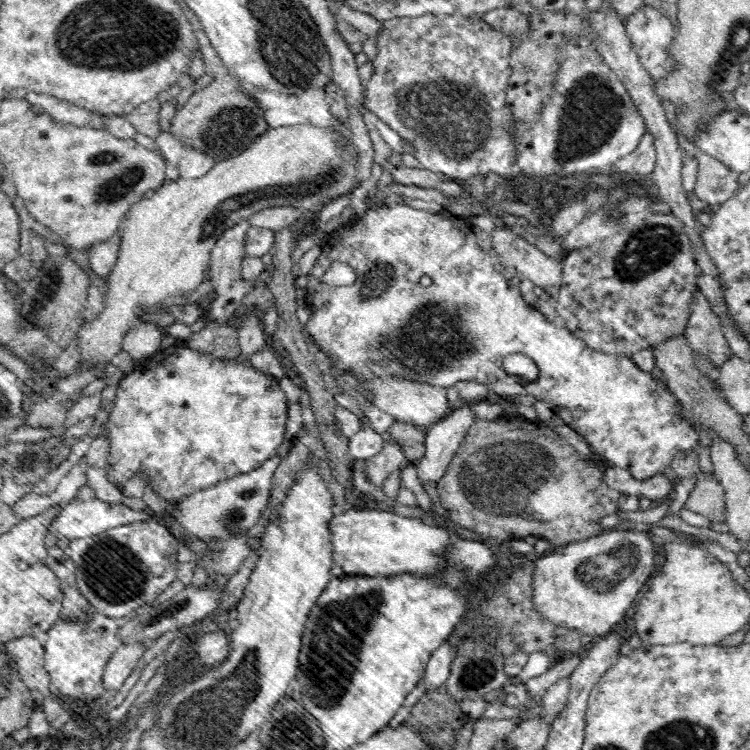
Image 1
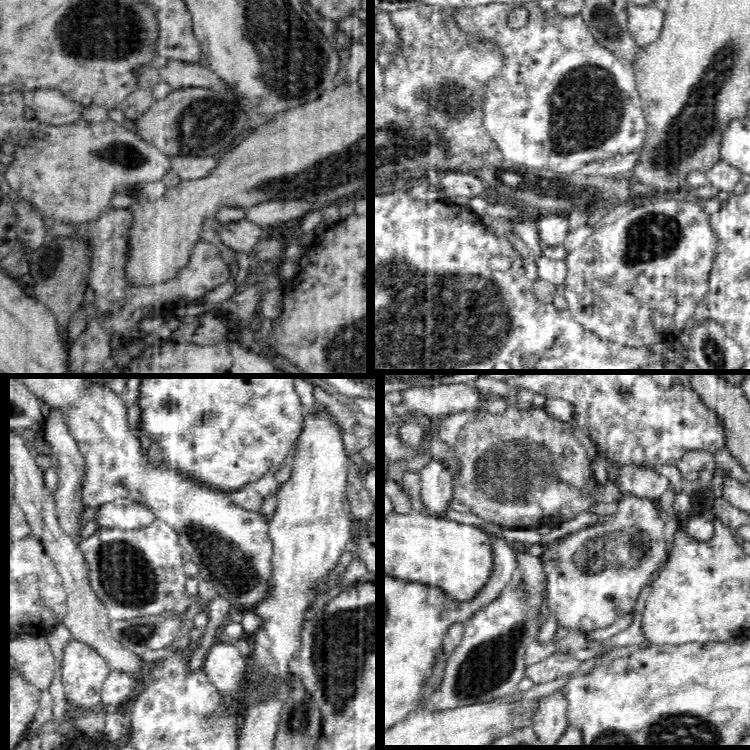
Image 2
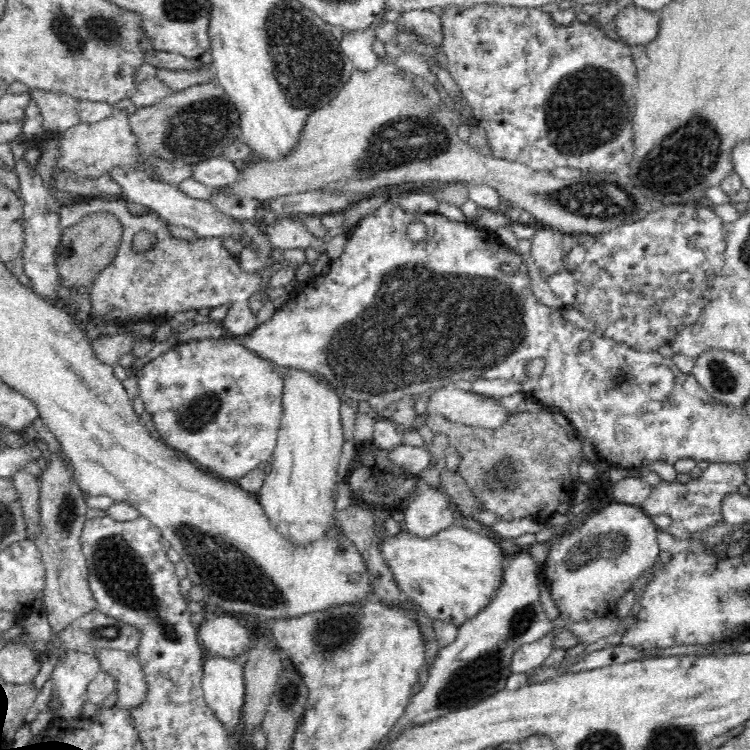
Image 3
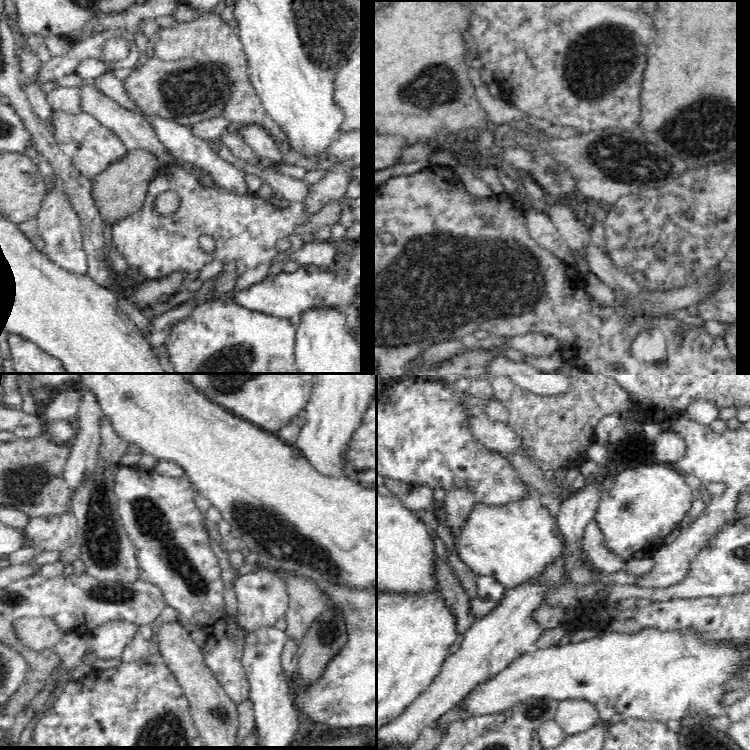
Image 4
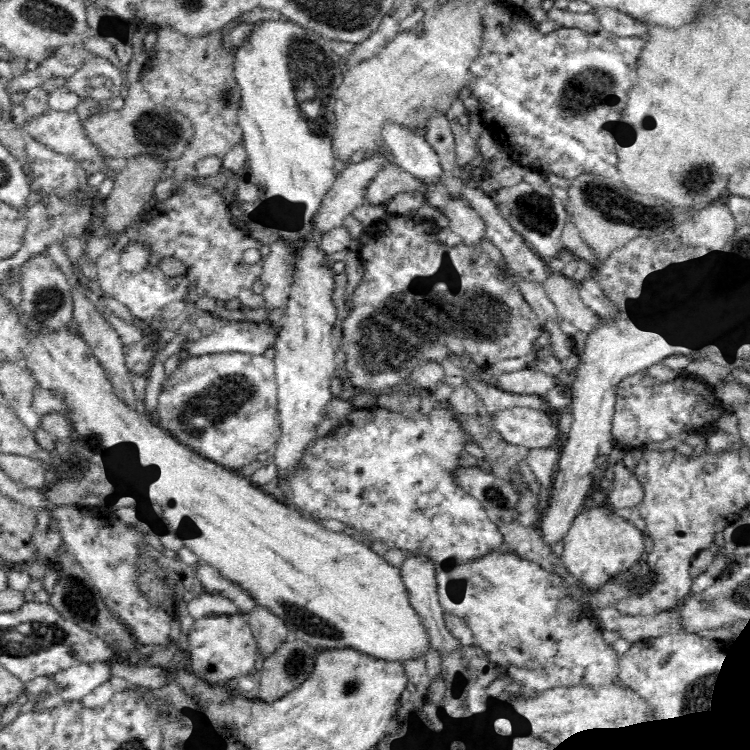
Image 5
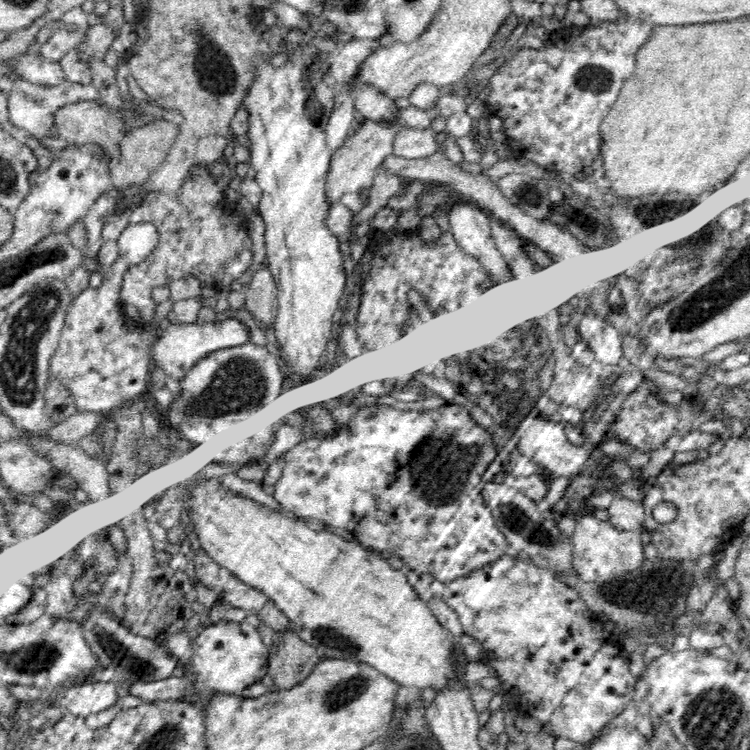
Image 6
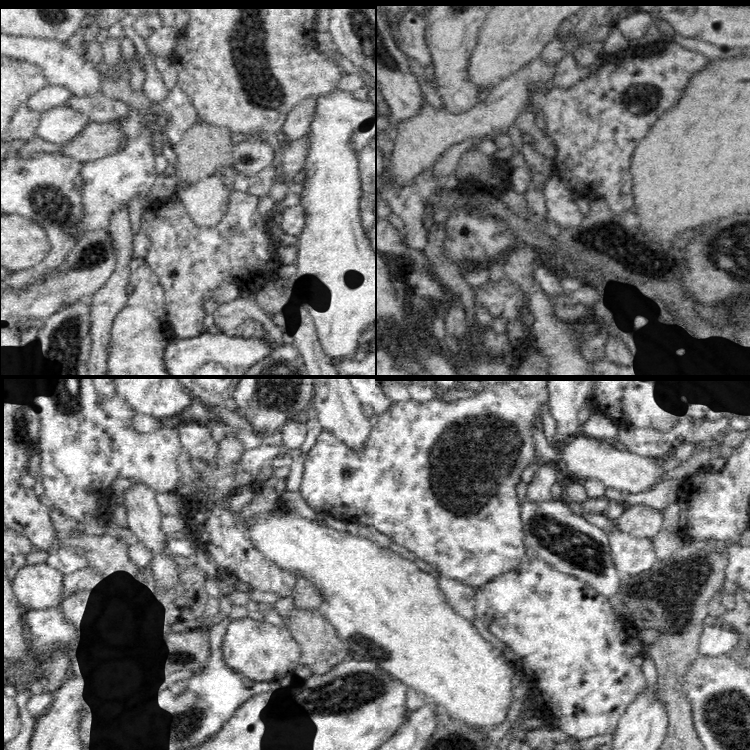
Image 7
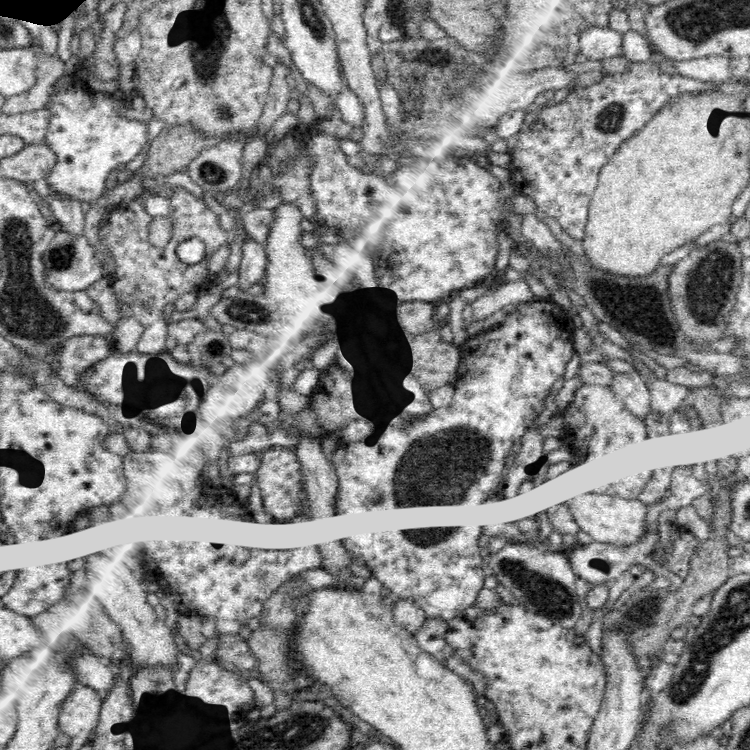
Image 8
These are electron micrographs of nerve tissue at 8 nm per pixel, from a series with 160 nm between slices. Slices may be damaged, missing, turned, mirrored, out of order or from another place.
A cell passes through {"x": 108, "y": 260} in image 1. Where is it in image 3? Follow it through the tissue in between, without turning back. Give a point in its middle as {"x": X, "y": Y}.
{"x": 177, "y": 276}

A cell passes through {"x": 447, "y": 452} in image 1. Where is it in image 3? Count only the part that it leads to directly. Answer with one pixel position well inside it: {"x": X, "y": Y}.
{"x": 430, "y": 514}

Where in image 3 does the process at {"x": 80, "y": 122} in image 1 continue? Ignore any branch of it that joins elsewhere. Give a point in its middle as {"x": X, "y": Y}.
{"x": 58, "y": 111}

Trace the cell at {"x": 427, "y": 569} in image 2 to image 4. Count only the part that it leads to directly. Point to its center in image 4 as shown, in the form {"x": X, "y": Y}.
{"x": 517, "y": 543}

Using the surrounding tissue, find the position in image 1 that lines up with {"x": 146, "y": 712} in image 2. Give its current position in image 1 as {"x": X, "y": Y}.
{"x": 136, "y": 708}

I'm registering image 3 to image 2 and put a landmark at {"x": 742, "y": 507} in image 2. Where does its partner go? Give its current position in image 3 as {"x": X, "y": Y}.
{"x": 733, "y": 512}

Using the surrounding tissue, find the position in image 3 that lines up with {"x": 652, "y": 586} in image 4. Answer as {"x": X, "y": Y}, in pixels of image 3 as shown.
{"x": 612, "y": 630}

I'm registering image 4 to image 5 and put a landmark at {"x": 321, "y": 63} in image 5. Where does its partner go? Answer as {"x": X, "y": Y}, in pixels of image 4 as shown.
{"x": 337, "y": 20}

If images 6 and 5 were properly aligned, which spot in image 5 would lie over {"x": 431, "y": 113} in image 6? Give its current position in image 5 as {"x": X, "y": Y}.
{"x": 435, "y": 120}

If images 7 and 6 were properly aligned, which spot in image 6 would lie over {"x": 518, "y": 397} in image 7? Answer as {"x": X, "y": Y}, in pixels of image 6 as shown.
{"x": 495, "y": 401}

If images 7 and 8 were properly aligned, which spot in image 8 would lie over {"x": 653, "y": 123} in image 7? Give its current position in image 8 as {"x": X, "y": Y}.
{"x": 616, "y": 141}

